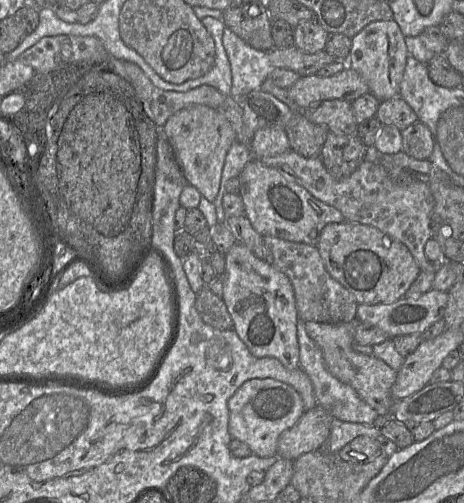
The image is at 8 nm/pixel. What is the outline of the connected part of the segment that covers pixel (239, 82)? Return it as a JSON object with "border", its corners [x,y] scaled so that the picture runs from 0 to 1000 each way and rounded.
{"border":[[[491,54],[483,56],[478,85],[491,111],[500,171],[496,189],[519,191],[563,175],[593,137],[580,121],[580,103],[558,101],[515,76]]]}

